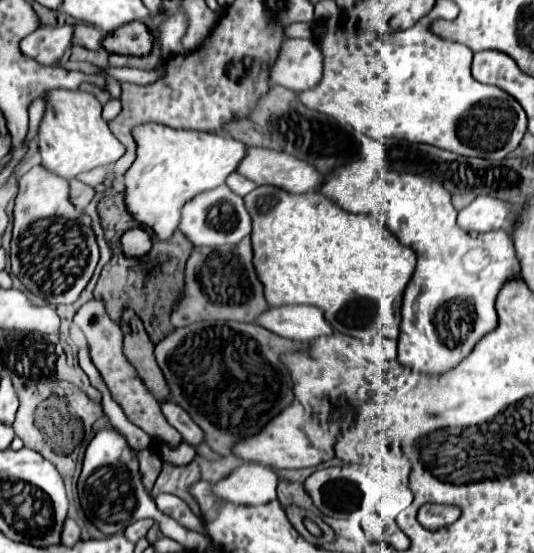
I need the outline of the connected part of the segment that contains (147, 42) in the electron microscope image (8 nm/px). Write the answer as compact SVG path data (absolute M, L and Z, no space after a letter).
M127 23L119 27L115 33L107 35L103 47L109 53L143 57L153 51L153 33L145 23Z

